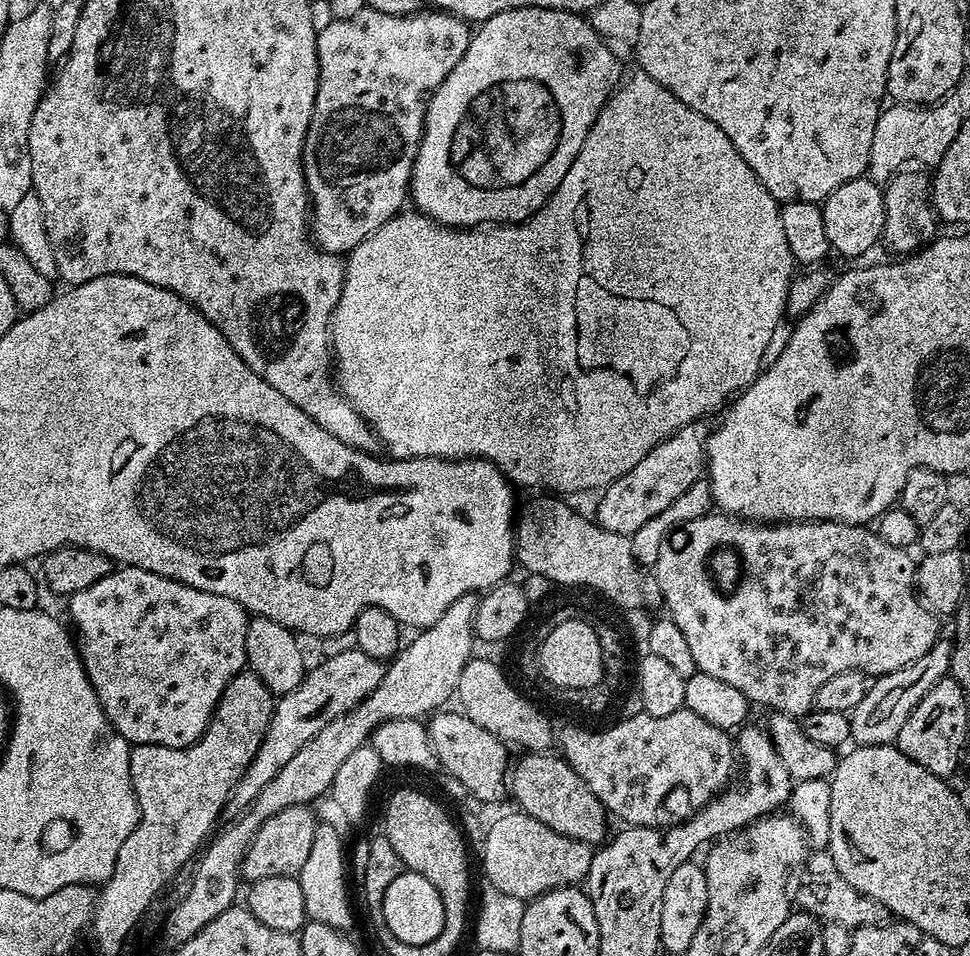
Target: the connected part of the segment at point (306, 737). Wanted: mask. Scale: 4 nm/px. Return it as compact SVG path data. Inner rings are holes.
M354 649L335 656L322 658L319 663L305 673L301 684L296 689L281 695L273 705L271 720L266 734L263 736L254 759L231 790L223 807L223 813L234 818L247 811L249 805L256 800L258 794L265 788L266 783L282 770L286 762L297 754L314 736L328 725L334 718L352 711L376 689L376 659Z

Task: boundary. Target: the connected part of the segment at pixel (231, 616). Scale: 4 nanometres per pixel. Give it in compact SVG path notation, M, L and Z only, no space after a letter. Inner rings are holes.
M131 566L117 567L106 578L98 578L94 586L86 586L86 590L78 590L67 597L68 616L72 619L71 631L74 633L74 647L79 653L80 661L84 664L84 673L88 675L90 686L96 691L98 702L102 706L111 727L116 729L116 735L124 737L129 745L153 744L167 748L188 748L199 740L206 730L208 720L220 701L228 681L245 671L247 665L246 630L250 619L238 602L226 598L222 594L210 594L206 590L198 590L194 586L186 586L177 580L154 574L150 570L133 568Z

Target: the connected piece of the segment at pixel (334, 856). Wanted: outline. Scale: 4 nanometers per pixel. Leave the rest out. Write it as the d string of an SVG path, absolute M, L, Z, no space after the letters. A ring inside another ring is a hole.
M317 823L310 852L298 873L309 921L326 923L341 930L350 929L352 904L348 901L348 880L344 877L344 866L346 870L346 850L344 854L344 840L339 830L332 824Z

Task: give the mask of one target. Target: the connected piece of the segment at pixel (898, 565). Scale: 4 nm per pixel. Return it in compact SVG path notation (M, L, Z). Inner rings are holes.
M707 514L693 521L683 521L668 531L666 538L662 538L662 546L658 546L654 571L660 596L668 607L667 615L678 626L678 630L682 630L682 638L686 638L686 646L690 646L690 654L694 654L697 669L734 686L753 705L761 704L772 712L785 712L787 716L801 718L813 710L816 690L822 686L822 682L826 682L826 678L834 678L834 674L843 672L863 672L869 678L888 675L908 666L934 646L941 635L936 625L938 616L918 595L917 561L914 558L912 560L912 554L907 548L882 542L878 533L863 524L839 524L836 520L753 522L727 514Z

